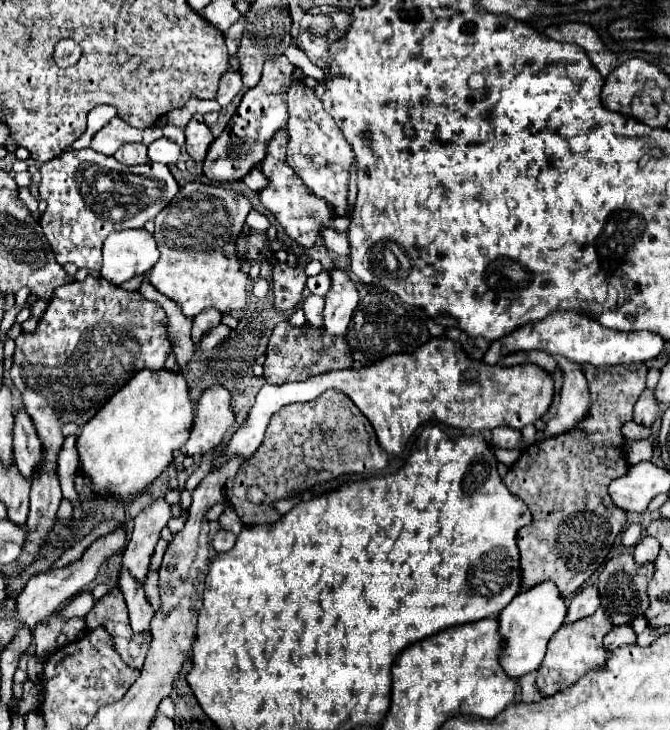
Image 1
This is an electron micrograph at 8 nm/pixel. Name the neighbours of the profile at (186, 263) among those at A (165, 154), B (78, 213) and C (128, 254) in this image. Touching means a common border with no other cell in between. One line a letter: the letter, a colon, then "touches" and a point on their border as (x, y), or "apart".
A: apart
B: touches (167, 205)
C: touches (159, 254)

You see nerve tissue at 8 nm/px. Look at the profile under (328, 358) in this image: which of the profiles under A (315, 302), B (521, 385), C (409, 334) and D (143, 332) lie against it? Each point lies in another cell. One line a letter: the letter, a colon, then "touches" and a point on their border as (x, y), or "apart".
A: touches (314, 328)
B: touches (307, 377)
C: touches (348, 349)
D: apart

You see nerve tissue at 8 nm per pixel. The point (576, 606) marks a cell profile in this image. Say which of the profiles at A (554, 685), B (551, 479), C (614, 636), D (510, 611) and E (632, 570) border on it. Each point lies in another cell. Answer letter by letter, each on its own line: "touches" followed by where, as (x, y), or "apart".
A: touches (582, 618)
B: touches (575, 592)
C: apart
D: touches (566, 611)
E: touches (598, 594)

